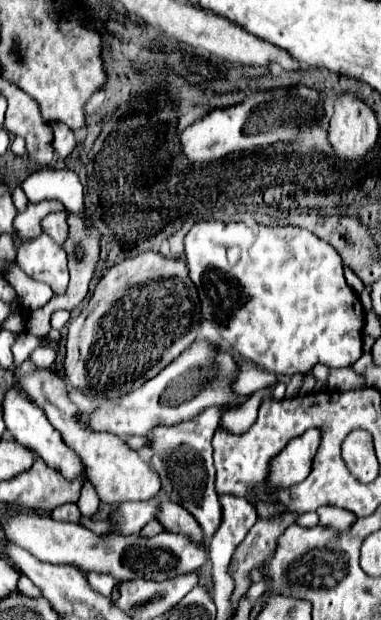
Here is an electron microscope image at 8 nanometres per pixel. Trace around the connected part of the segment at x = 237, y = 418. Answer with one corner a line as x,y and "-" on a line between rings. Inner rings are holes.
267,387
267,389
261,389
261,391
257,391
257,395
255,397
251,397
245,405
241,405
239,409
235,409
235,411
229,411
229,413
225,413
223,417
221,417
221,421
219,421
219,427
223,427
223,429
227,429
229,433
245,433
245,429
249,429
249,425
253,425
255,423
255,417
257,417
257,409
259,409
259,395
265,395
265,393
269,393
271,391
271,387

